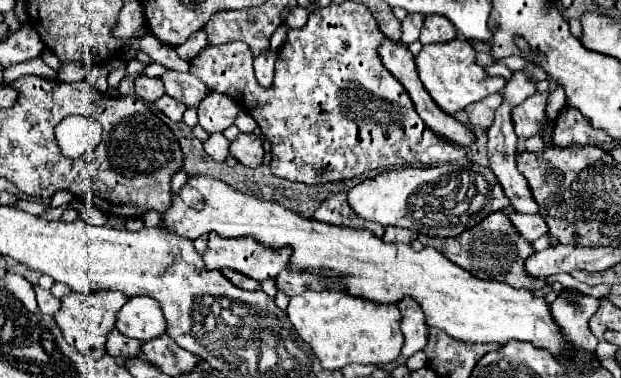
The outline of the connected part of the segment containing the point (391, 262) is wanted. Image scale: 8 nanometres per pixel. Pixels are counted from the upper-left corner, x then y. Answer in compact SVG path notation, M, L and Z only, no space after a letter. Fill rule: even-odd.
M208 175L188 177L184 189L188 189L188 205L178 197L178 193L174 193L172 207L162 213L160 227L166 231L178 233L192 241L200 235L216 233L224 239L252 237L272 249L290 247L292 255L288 269L338 279L342 291L374 303L396 305L404 297L412 297L422 307L430 327L438 327L458 341L492 341L504 345L510 339L518 339L548 349L554 357L566 349L564 337L552 321L550 305L542 297L534 297L528 289L478 279L432 247L414 251L404 243L384 243L372 231L346 229L306 219L290 209L284 209L280 203L244 195L228 183Z

